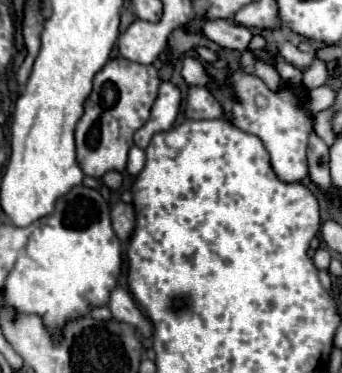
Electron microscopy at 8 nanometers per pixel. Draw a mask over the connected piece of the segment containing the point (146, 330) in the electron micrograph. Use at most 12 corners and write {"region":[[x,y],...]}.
{"region":[[122,287],[110,293],[112,317],[150,335],[150,325]]}

